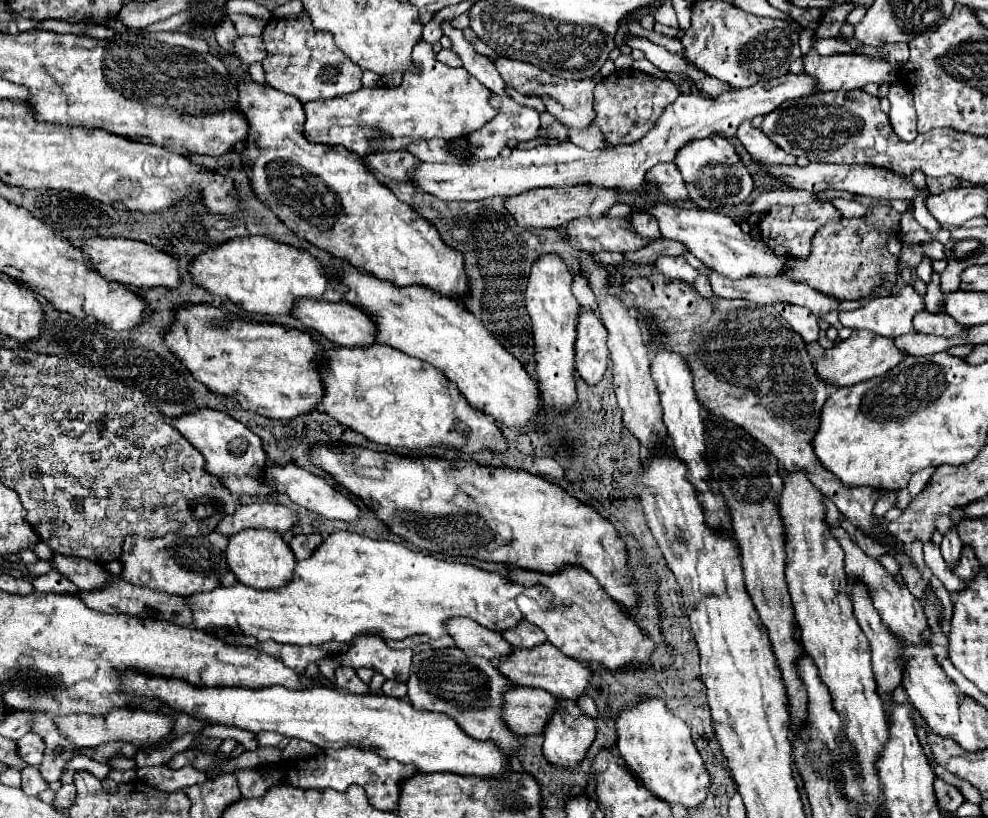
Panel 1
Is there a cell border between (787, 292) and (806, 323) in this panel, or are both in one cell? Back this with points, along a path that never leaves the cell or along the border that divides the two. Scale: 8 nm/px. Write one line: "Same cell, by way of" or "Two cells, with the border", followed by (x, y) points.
Two cells, with the border (773, 307), (776, 302), (792, 303), (793, 305), (807, 307), (807, 309), (811, 310), (811, 313), (814, 313), (816, 316), (820, 317)

